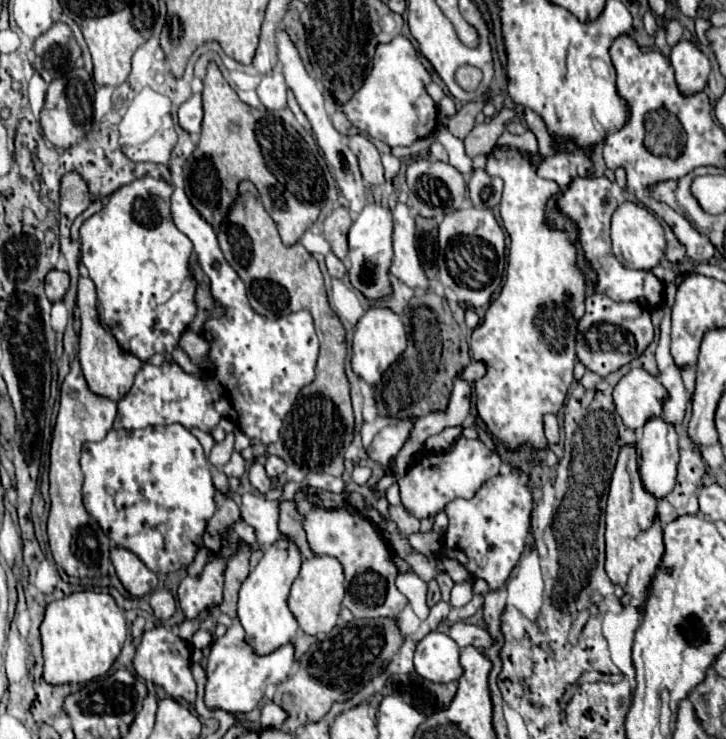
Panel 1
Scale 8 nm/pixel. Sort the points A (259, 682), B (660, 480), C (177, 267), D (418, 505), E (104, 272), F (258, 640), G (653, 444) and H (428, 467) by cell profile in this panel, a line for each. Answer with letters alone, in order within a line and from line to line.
A
B G
C E
D H
F

